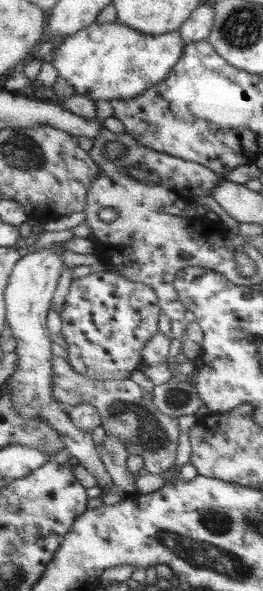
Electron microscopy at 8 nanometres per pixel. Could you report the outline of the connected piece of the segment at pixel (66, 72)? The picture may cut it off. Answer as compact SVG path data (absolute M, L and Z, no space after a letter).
M119 20L112 23L96 22L57 43L49 58L58 68L59 78L64 78L68 84L72 84L77 94L91 98L93 101L132 100L140 97L147 88L162 82L168 76L168 72L181 60L185 45L182 34L178 31L168 34L144 34L133 27L125 26Z

